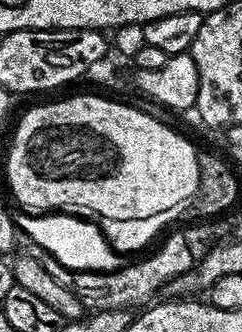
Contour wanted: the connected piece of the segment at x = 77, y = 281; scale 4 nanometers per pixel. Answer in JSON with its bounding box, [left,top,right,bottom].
[43,232,194,310]

